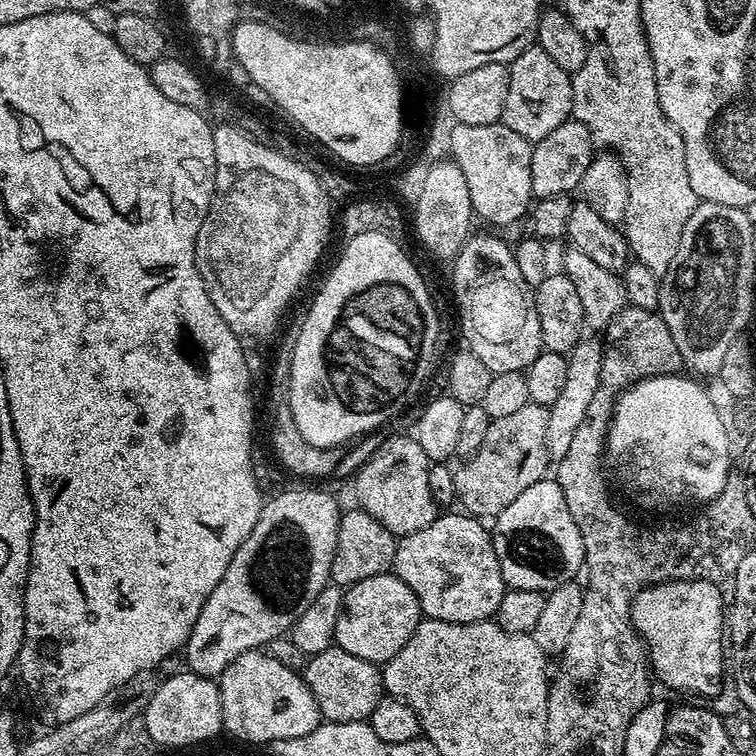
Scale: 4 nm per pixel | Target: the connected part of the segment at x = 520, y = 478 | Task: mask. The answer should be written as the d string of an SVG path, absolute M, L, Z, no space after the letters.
M528 403L522 406L515 414L510 414L507 418L498 418L486 430L486 442L482 442L473 456L467 457L463 461L461 468L455 469L456 473L456 500L459 507L467 515L477 518L495 518L518 494L523 494L534 482L545 479L550 472L550 459L547 450L546 426L549 425L550 412L543 404Z

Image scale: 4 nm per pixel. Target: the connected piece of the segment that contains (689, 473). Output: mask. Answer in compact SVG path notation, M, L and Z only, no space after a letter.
M677 374L674 376L649 376L646 380L639 380L631 388L624 389L620 393L613 409L612 422L608 425L608 439L606 441L606 456L610 461L610 468L616 471L616 476L629 488L630 491L645 492L648 500L652 504L676 504L679 500L704 500L710 502L726 486L728 477L733 471L732 468L732 440L728 437L729 425L724 425L724 420L720 417L720 412L716 409L714 401L708 397L708 392L703 388L699 379L691 375Z

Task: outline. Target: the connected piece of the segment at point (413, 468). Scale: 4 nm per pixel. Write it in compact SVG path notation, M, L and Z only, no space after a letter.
M389 435L354 476L355 503L398 538L430 526L438 515L438 506L430 494L429 461L420 454L408 456L408 444L410 448L409 437L407 440L404 436Z

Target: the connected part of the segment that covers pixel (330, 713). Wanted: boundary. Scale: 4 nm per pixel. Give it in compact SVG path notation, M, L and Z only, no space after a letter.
M335 646L322 650L316 656L308 656L302 669L302 675L310 694L314 694L318 702L321 717L330 724L367 721L371 717L374 706L378 706L378 702L386 695L384 678L377 665L366 662L362 658L354 658L354 654L346 654L346 650Z

